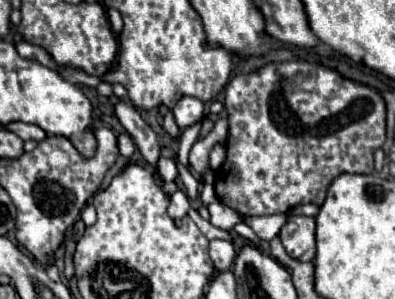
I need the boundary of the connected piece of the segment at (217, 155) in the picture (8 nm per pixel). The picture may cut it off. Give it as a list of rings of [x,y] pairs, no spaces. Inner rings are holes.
[[[217,143],[217,145],[213,147],[209,159],[211,159],[211,167],[213,167],[213,169],[219,169],[219,167],[223,165],[223,161],[225,161],[225,145],[223,145],[223,143]]]

